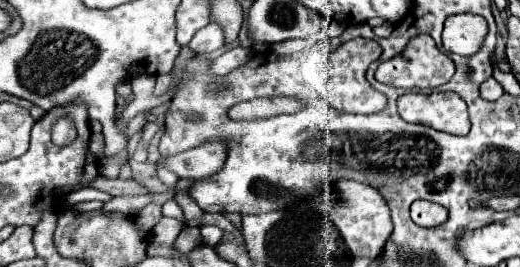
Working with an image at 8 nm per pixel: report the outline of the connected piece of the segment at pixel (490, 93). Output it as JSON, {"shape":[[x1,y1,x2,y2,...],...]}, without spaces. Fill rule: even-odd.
{"shape":[[489,77,483,85,481,85,481,97,487,101,497,101,503,95,503,87,495,81,495,77]]}

